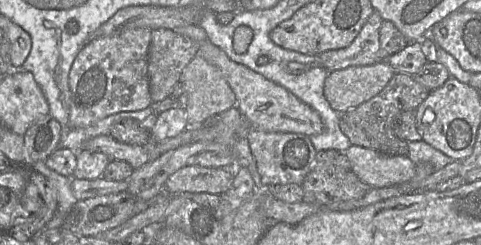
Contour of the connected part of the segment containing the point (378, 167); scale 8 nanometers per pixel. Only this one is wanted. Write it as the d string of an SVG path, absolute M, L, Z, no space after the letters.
M351 144L344 152L356 176L371 188L408 183L416 175L416 165L407 155L387 155L370 148Z

